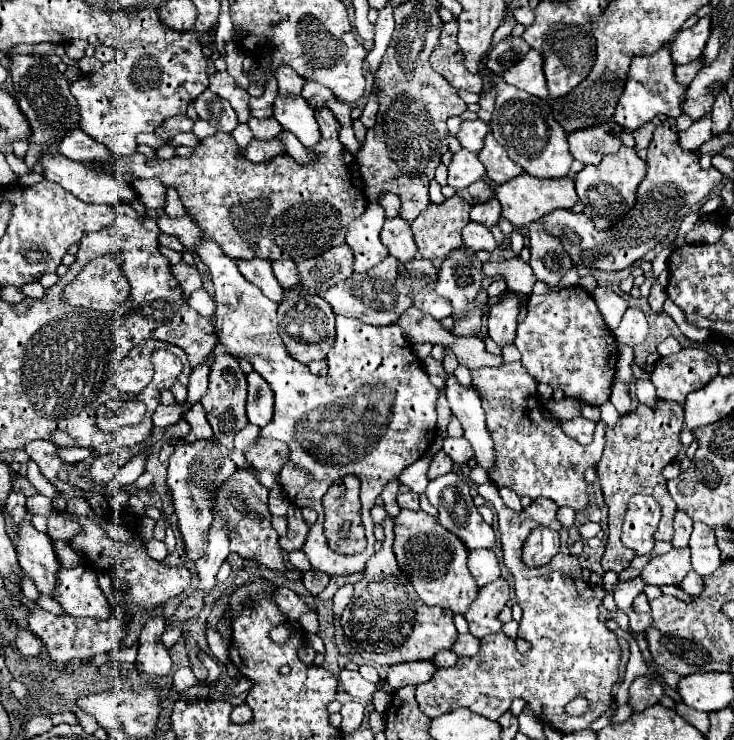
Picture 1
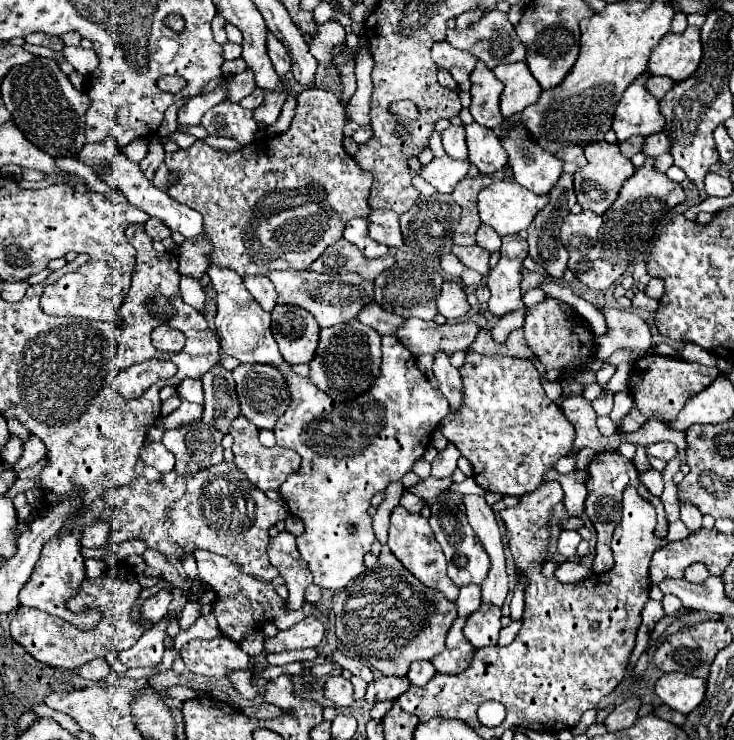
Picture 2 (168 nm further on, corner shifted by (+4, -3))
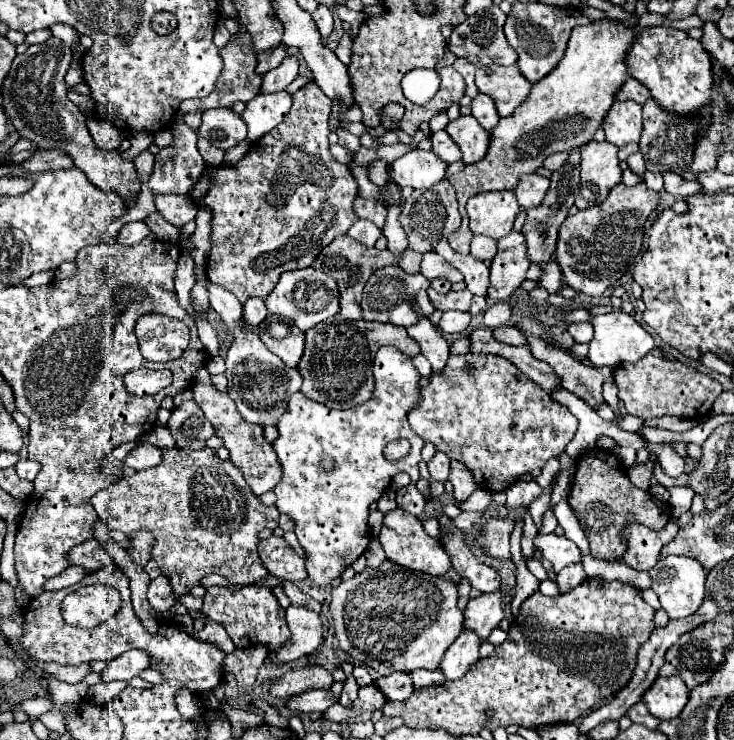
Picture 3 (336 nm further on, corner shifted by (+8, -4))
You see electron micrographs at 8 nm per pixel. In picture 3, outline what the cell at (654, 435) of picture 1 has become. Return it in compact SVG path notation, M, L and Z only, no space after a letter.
M598 447L578 457L576 475L572 481L572 489L568 493L568 505L576 513L590 541L592 557L604 561L618 561L626 553L626 541L622 537L622 531L626 529L626 521L636 521L648 529L658 531L670 519L664 517L662 503L648 491L642 491L636 485L632 485L620 461L610 451Z

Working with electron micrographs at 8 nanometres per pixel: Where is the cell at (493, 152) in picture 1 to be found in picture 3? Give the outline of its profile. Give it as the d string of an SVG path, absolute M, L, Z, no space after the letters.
M460 115L456 121L450 121L444 127L444 131L460 147L460 151L464 155L462 157L464 163L476 163L486 155L488 143L490 143L490 133L484 131L472 115L468 115L468 117Z

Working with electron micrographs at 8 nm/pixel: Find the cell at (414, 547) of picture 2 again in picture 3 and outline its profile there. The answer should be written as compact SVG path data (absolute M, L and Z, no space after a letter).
M394 509L388 511L384 515L384 523L382 523L382 531L378 535L382 549L386 551L386 557L402 567L414 569L414 571L422 571L422 573L430 573L430 575L444 575L450 569L450 557L448 553L442 549L440 541L432 539L422 523L418 521L418 517L414 517L412 513L404 511L404 509Z

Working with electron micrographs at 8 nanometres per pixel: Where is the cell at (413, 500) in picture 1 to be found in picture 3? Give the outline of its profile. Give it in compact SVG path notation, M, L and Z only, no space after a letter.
M414 483L398 489L398 499L396 501L398 501L398 507L406 509L412 515L420 515L424 511L424 505L426 505L424 495L416 489Z

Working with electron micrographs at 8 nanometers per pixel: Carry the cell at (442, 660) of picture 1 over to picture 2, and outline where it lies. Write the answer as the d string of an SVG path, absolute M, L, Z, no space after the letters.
M414 662L406 674L412 686L424 686L432 676L436 674L436 668L432 668L430 662Z

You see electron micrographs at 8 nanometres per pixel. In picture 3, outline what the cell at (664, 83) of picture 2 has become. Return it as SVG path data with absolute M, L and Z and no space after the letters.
M628 77L626 81L624 81L624 85L620 87L620 91L618 91L618 95L616 95L616 99L618 101L636 101L638 105L642 105L644 101L648 101L652 95L648 93L648 89L642 85L642 83L638 83L636 79L632 79L632 77Z

